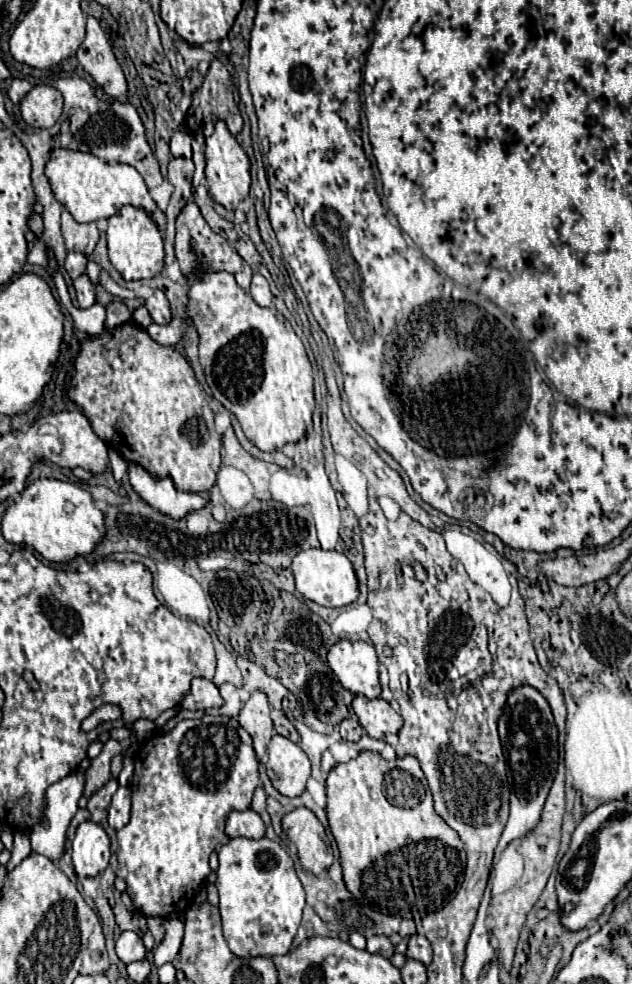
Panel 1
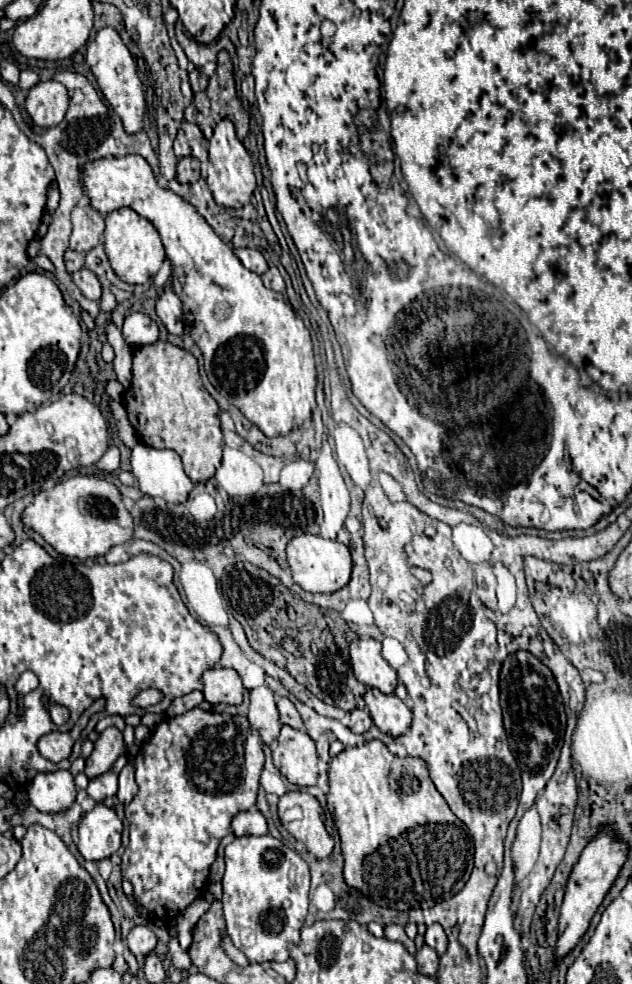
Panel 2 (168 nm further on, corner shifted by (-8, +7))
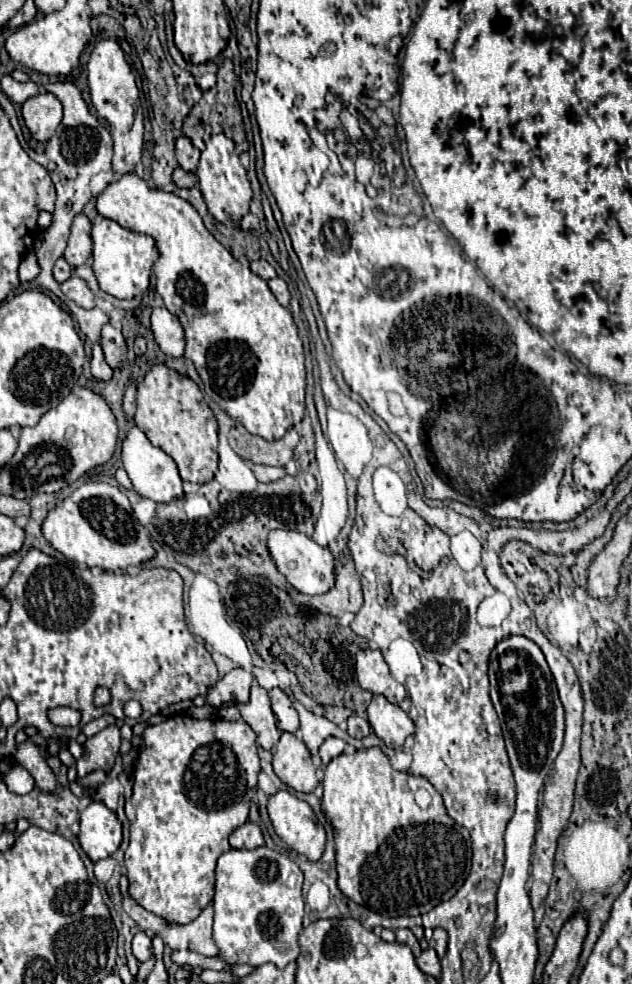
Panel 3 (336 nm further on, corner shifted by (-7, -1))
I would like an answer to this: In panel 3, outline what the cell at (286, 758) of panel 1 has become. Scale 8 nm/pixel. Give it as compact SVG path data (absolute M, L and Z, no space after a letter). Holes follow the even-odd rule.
M283 732L273 754L275 774L297 792L313 792L317 788L315 766L303 740L295 734Z

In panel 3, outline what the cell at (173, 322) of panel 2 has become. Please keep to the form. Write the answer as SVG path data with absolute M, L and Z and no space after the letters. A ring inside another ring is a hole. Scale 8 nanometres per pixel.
M155 308L151 314L151 328L155 334L155 342L159 348L171 356L171 358L181 358L183 348L185 348L185 332L181 324L175 320L167 308Z

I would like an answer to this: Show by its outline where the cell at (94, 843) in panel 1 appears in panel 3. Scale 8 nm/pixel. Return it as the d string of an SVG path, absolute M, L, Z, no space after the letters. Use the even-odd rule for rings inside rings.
M91 800L81 812L79 824L79 844L93 862L117 852L121 844L121 822L103 802Z

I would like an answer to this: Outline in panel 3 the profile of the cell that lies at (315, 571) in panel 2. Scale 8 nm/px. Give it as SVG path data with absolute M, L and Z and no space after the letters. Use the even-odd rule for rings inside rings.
M271 530L267 536L267 548L269 554L277 566L277 570L287 578L287 582L297 588L303 594L325 594L327 590L331 590L331 584L335 582L335 574L333 574L333 554L315 544L309 536L297 532L297 530Z

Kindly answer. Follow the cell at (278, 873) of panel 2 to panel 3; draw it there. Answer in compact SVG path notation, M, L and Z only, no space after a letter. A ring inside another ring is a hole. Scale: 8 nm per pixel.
M259 846L253 850L229 850L219 856L215 868L215 896L213 896L213 942L219 950L217 958L227 964L275 964L277 968L285 968L299 956L297 934L301 930L301 920L305 914L305 904L301 896L303 872L299 866L289 860L285 854L269 850L267 846Z

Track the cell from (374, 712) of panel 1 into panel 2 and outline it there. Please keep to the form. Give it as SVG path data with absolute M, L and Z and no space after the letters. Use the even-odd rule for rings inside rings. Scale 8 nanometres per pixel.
M368 688L364 694L372 722L390 736L402 736L412 722L410 708L396 694L382 694L378 688Z

